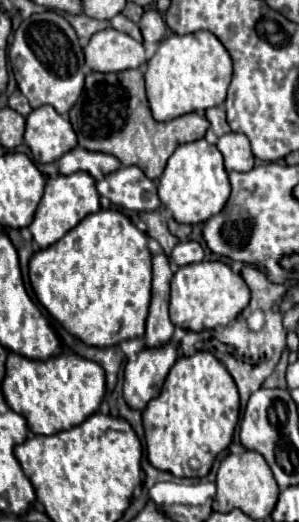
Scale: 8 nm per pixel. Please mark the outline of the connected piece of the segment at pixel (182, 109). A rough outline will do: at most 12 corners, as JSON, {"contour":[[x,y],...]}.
{"contour":[[208,30],[170,34],[148,60],[156,120],[226,100],[232,58]]}

